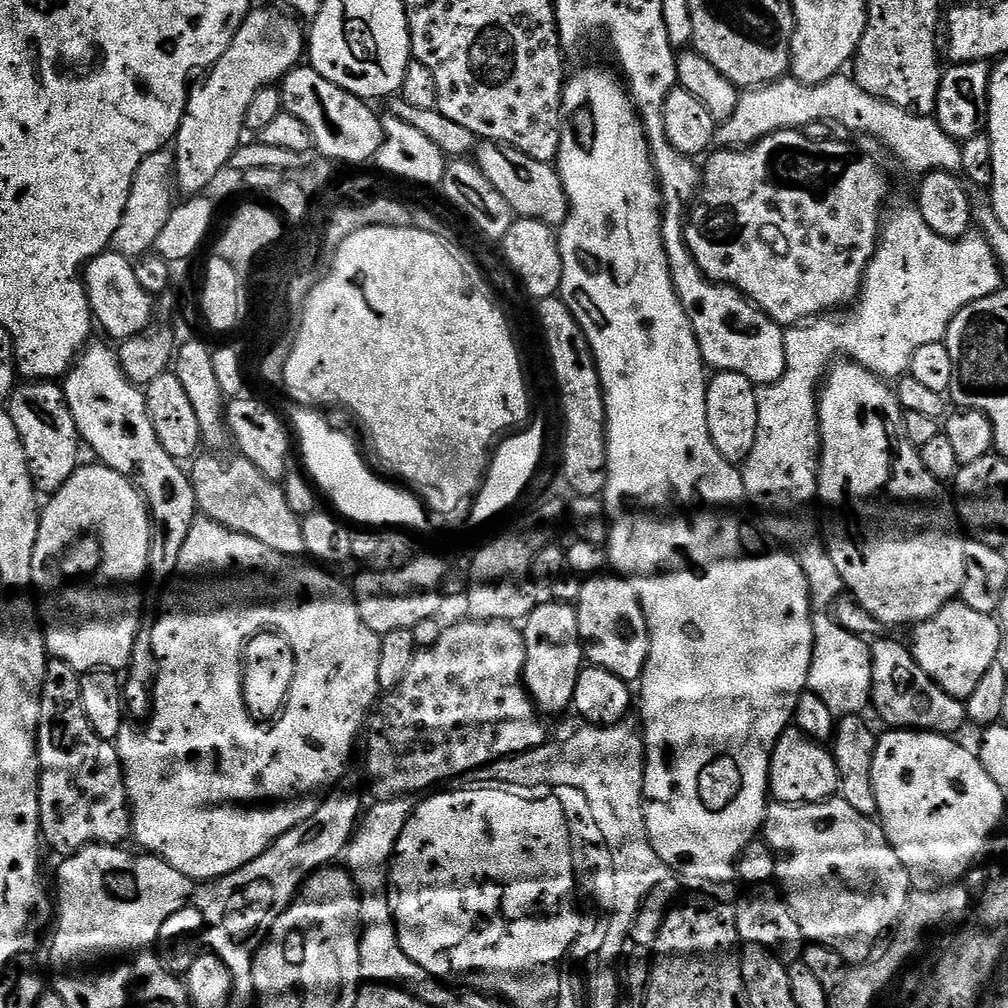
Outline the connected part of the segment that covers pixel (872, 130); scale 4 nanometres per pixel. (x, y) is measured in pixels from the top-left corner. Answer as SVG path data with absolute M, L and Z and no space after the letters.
M841 74L831 76L821 84L803 84L791 78L781 78L773 84L764 84L761 88L753 88L745 91L738 102L738 110L728 120L723 121L717 127L714 141L717 149L747 148L749 144L756 144L764 136L785 130L802 130L807 123L829 121L833 125L845 128L848 132L861 132L864 136L873 136L880 144L885 144L896 155L896 160L904 168L909 168L915 174L925 172L960 172L962 154L960 144L950 138L942 126L932 116L916 116L913 112L902 110L874 94L866 94L855 82L851 75Z

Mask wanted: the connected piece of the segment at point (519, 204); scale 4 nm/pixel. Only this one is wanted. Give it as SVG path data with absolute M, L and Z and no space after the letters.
M492 140L483 141L475 149L474 160L480 165L482 174L490 178L490 186L494 186L494 190L498 190L502 198L506 198L506 202L517 217L546 222L553 226L563 224L568 216L568 199L560 181L560 174L553 165L538 162L522 154L522 150L514 150L504 144L495 144Z

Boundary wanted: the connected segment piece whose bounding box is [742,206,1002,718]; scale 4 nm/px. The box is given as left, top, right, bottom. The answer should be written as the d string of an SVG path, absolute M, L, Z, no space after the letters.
M915 207L896 208L883 217L876 252L864 272L860 294L851 311L825 314L785 327L786 370L778 382L762 384L756 389L758 434L754 450L750 450L742 465L744 494L762 511L780 515L768 520L768 528L777 541L793 549L800 548L798 559L810 590L814 630L807 691L818 694L837 718L859 716L864 707L872 704L872 650L869 641L827 616L828 607L845 591L844 583L825 541L816 537L815 526L806 517L796 516L811 500L813 503L817 499L818 389L826 369L837 358L861 364L867 372L885 381L895 381L907 373L910 358L921 346L939 344L947 337L950 322L970 302L999 292L1001 287L1000 267L983 235L947 240L922 222L922 214Z

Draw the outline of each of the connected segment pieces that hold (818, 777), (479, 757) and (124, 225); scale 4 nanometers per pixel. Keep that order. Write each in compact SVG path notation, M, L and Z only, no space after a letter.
M787 728L778 738L770 758L768 790L771 799L778 804L817 804L835 797L839 787L838 766L831 751L811 740L801 728Z
M502 620L467 623L452 624L449 628L447 625L431 646L424 646L416 651L414 662L410 662L410 670L406 674L406 678L402 678L402 682L397 688L393 692L387 693L379 701L374 715L367 721L366 740L368 736L368 745L364 748L365 773L363 772L363 775L366 777L367 791L369 788L376 795L377 801L412 798L415 797L415 792L427 793L429 790L440 786L435 786L435 784L440 784L443 780L452 780L455 776L466 775L465 777L467 777L477 770L487 769L488 765L493 764L495 760L507 760L510 756L518 756L521 752L531 752L541 748L543 744L549 743L550 735L548 736L548 728L544 725L545 717L538 711L536 703L532 701L532 696L528 692L528 687L524 684L526 652L524 650L523 631L515 623Z
M159 148L150 154L150 158L142 158L142 166L138 166L130 186L130 198L126 198L126 210L122 210L122 222L118 222L118 230L114 230L111 251L135 262L155 249L158 234L162 234L166 218L170 218L174 207L172 192L174 193L175 171L176 157L168 148Z

